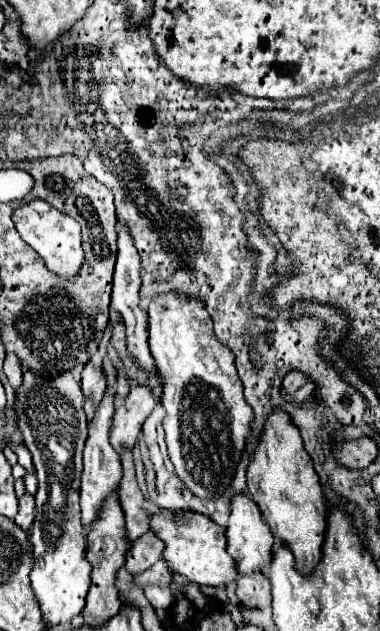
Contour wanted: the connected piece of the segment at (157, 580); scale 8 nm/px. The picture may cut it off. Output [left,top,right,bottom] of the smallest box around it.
[134,559,172,589]

